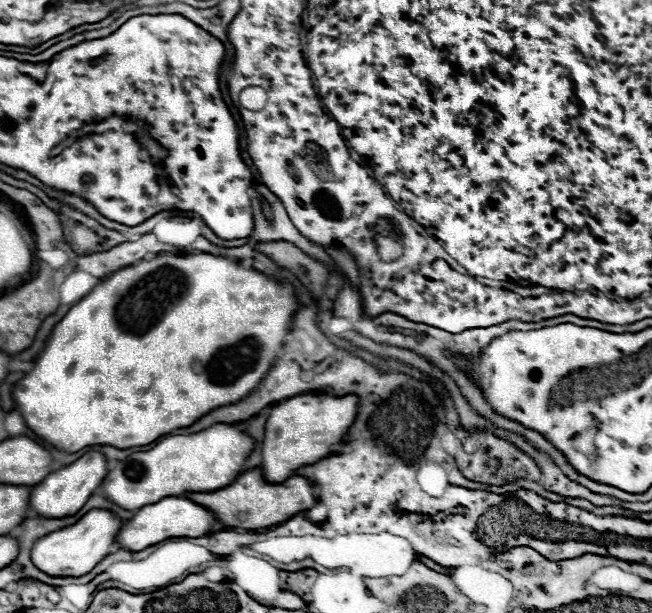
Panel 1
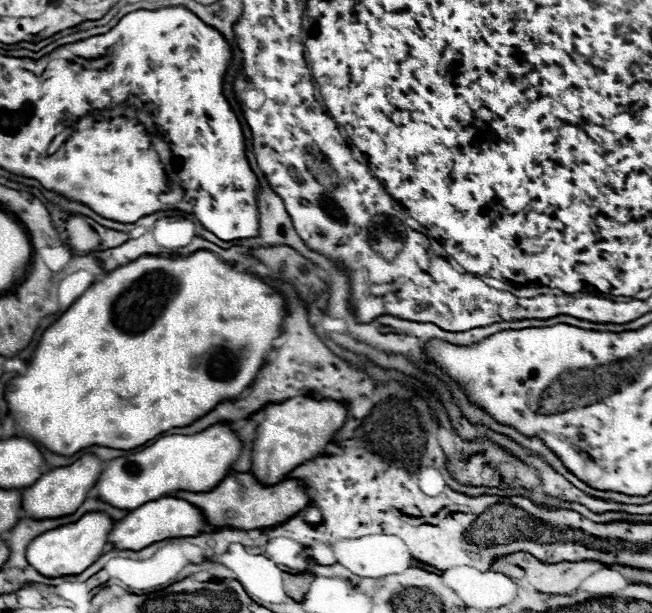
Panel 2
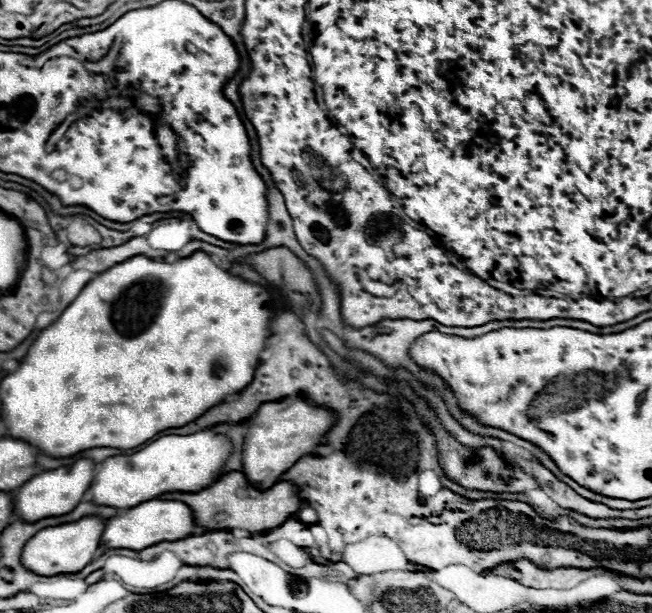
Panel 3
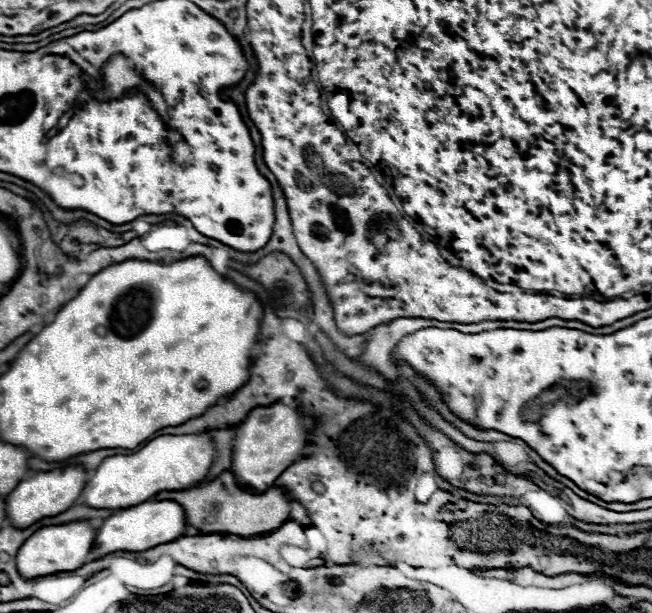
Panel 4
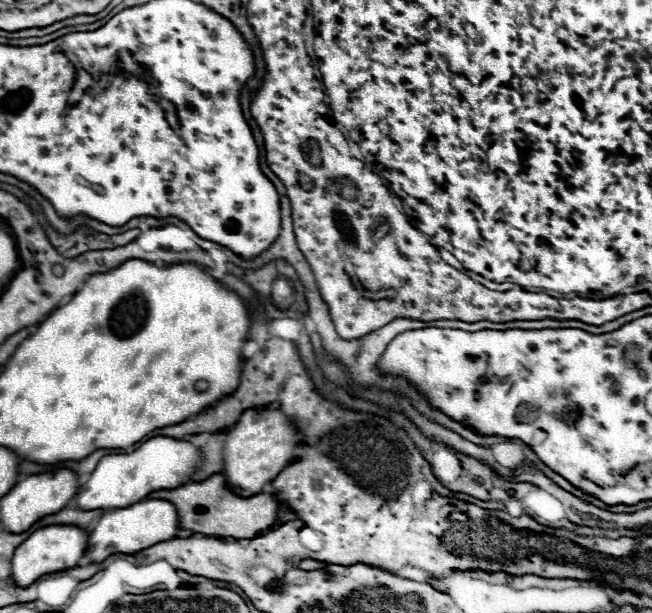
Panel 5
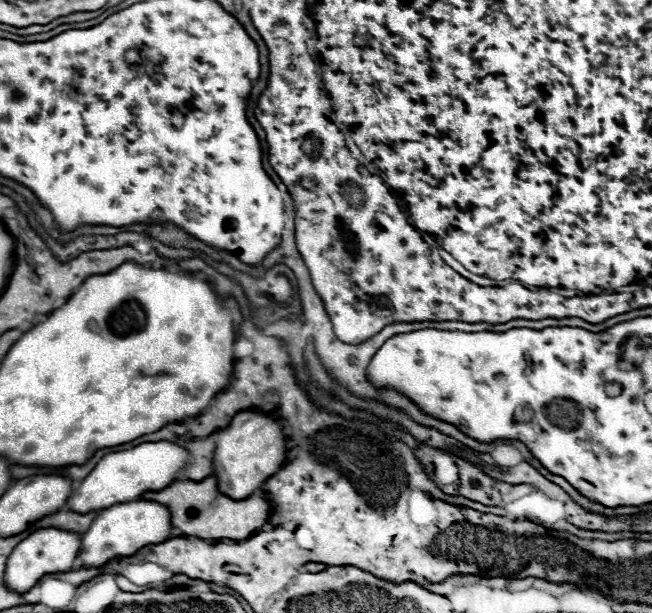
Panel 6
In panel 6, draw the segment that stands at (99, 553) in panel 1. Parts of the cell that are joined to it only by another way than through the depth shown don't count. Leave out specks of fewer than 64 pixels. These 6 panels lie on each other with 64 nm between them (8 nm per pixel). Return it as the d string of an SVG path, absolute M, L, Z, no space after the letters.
M42 528L32 532L26 540L22 540L10 554L6 562L6 574L4 582L8 588L14 592L28 592L44 574L54 574L54 572L68 572L78 556L82 536L78 532L68 532L60 528Z

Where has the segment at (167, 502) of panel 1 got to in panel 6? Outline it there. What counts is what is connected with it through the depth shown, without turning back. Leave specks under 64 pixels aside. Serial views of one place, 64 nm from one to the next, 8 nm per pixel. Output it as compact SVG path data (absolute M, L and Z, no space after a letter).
M152 500L124 502L102 510L94 518L92 526L82 534L82 548L78 558L84 568L100 568L116 556L132 556L140 548L160 544L170 536L172 536L172 516L164 504Z

